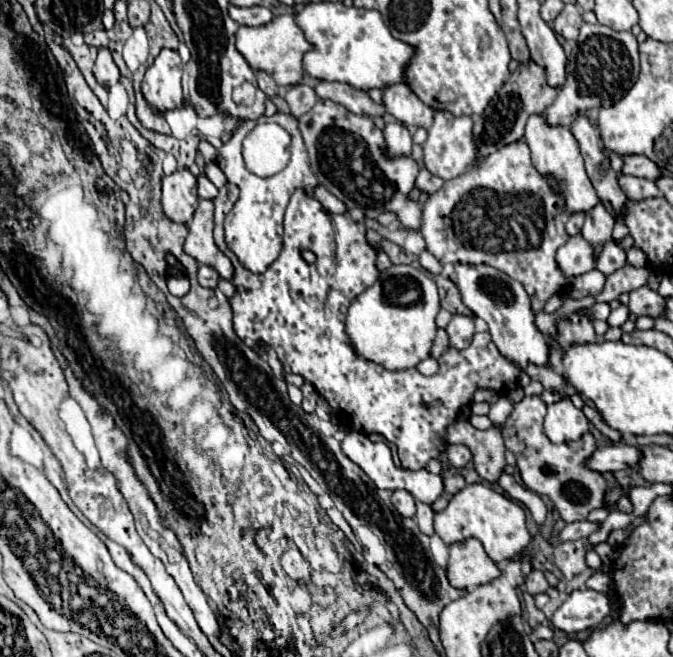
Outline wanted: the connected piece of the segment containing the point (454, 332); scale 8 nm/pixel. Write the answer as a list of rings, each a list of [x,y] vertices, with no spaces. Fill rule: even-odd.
[[[453,315],[451,323],[447,325],[449,333],[449,345],[455,349],[465,349],[469,347],[473,339],[473,319],[465,315]]]

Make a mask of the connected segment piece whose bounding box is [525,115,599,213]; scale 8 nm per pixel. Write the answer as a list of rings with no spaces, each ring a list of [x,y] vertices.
[[[533,115],[525,127],[525,141],[531,149],[531,159],[535,169],[545,175],[549,181],[555,181],[555,193],[563,197],[567,213],[585,213],[591,211],[599,199],[593,191],[593,185],[585,173],[583,157],[579,153],[579,145],[567,127],[551,127],[543,117]]]

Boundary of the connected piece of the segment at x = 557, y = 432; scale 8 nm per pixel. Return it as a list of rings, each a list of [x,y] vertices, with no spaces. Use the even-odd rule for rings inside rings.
[[[569,399],[553,403],[547,407],[545,435],[551,443],[569,443],[581,439],[581,435],[591,433],[589,421],[581,409],[577,409]]]

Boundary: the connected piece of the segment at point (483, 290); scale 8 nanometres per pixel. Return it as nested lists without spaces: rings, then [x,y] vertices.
[[[455,263],[455,285],[461,291],[463,303],[477,315],[481,317],[491,331],[491,337],[513,365],[519,369],[525,369],[529,363],[533,365],[547,365],[549,361],[549,347],[543,337],[543,333],[537,331],[533,323],[533,311],[529,305],[529,297],[523,289],[523,285],[503,271],[497,271],[489,265],[465,265],[465,263]]]

